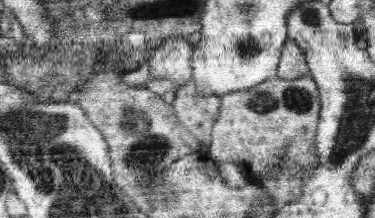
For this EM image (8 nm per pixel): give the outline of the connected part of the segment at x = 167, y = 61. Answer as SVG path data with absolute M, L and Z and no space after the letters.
M187 37L169 38L144 58L144 64L150 68L148 80L168 78L175 86L183 86L192 80L191 55L193 47Z

